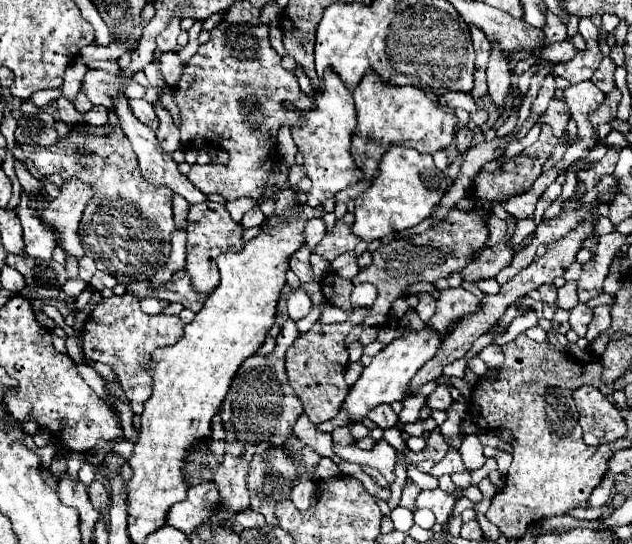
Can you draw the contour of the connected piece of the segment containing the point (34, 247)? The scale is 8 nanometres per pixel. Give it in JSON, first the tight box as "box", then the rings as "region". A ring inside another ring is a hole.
{"box":[16,194,56,260],"region":[[[22,194],[22,202],[16,208],[16,214],[18,214],[22,228],[24,228],[26,254],[32,258],[50,260],[52,250],[56,248],[56,238],[52,236],[52,232],[48,232],[48,228],[44,230],[40,216],[36,216],[36,212],[32,208],[28,208],[28,196],[26,194]]]}

